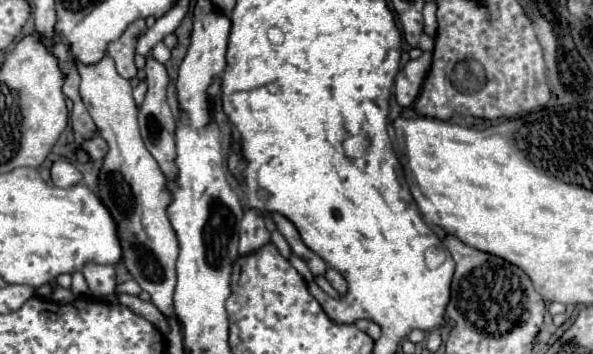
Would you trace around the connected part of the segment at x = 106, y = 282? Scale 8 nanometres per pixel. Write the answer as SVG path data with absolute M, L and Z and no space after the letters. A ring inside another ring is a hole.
M87 263L83 267L83 275L87 279L89 291L95 297L107 297L115 291L115 269L111 265L97 265L97 263Z

